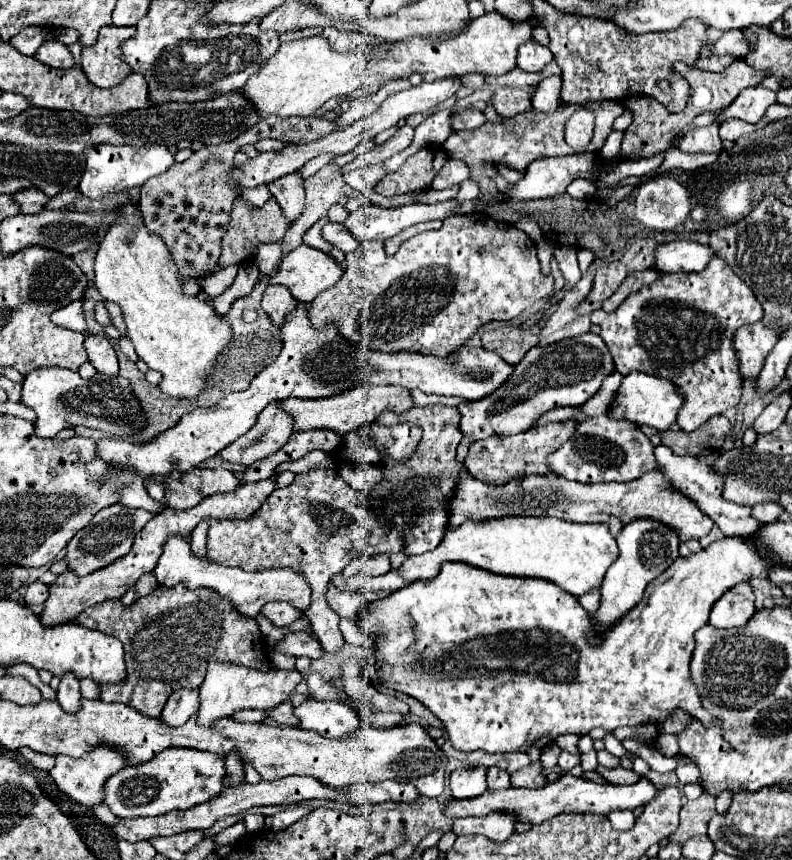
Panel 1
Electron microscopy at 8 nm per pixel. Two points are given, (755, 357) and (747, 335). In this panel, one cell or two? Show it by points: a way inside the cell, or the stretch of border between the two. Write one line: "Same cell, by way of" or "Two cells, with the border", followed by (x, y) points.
Same cell, by way of (750, 346)

